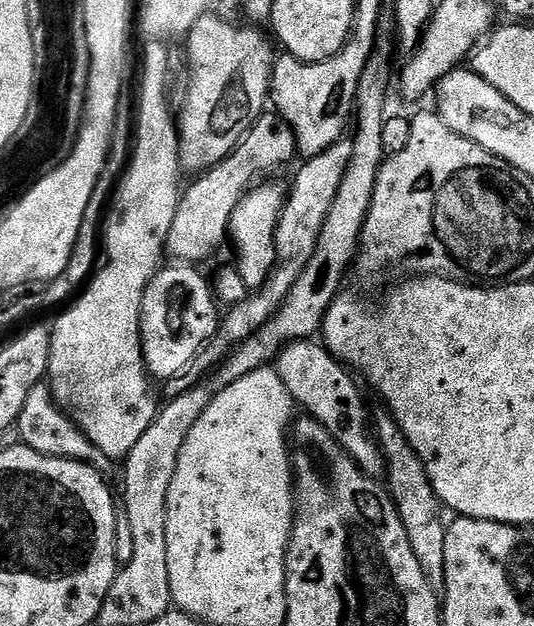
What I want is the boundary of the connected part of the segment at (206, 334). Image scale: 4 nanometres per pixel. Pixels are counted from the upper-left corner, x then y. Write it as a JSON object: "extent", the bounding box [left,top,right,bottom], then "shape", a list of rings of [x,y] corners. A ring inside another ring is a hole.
{"extent":[139,262,221,382],"shape":[[[179,262],[170,266],[172,268],[160,267],[147,283],[147,289],[143,291],[139,319],[147,375],[160,382],[181,375],[191,365],[195,355],[206,344],[211,343],[215,333],[219,331],[221,319],[208,277],[206,280],[195,266],[184,266]]]}

